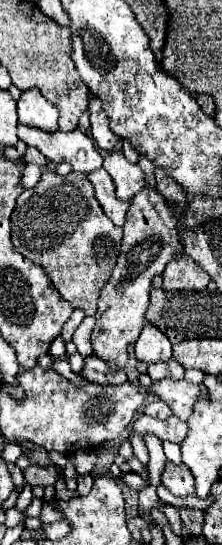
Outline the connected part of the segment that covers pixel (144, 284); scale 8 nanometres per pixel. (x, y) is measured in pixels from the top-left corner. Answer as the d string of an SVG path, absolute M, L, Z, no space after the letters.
M144 188L126 214L124 222L124 240L121 242L120 254L116 266L112 270L110 280L100 290L96 326L92 332L94 356L112 364L116 368L124 368L128 362L128 346L136 342L140 330L144 328L144 314L148 310L148 288L152 278L164 272L164 266L182 254L180 236L176 234L176 220L172 218L170 204L160 198L154 188Z

